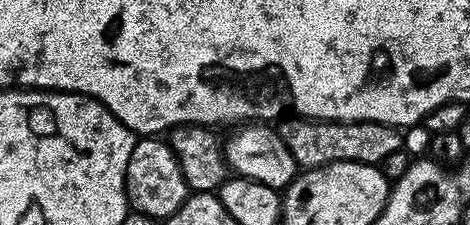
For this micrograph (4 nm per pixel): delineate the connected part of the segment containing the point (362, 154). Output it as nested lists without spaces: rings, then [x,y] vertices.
[[[288,117],[279,124],[278,130],[286,149],[294,157],[297,168],[320,167],[323,163],[354,161],[355,163],[383,164],[383,159],[401,154],[404,146],[404,131],[398,127],[382,125],[374,121],[357,123],[331,123],[325,119],[302,119]]]

